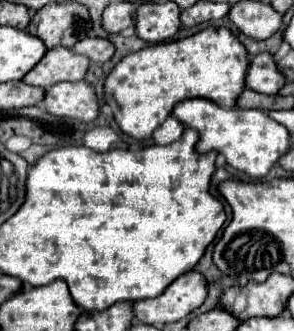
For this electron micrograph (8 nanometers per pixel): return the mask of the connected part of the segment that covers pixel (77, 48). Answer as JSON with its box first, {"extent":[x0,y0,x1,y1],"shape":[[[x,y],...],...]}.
{"extent":[73,37,115,63],"shape":[[[85,37],[85,39],[77,41],[77,45],[73,45],[73,51],[79,53],[79,55],[89,57],[93,63],[105,63],[115,53],[115,47],[107,39],[101,39],[101,37]]]}

